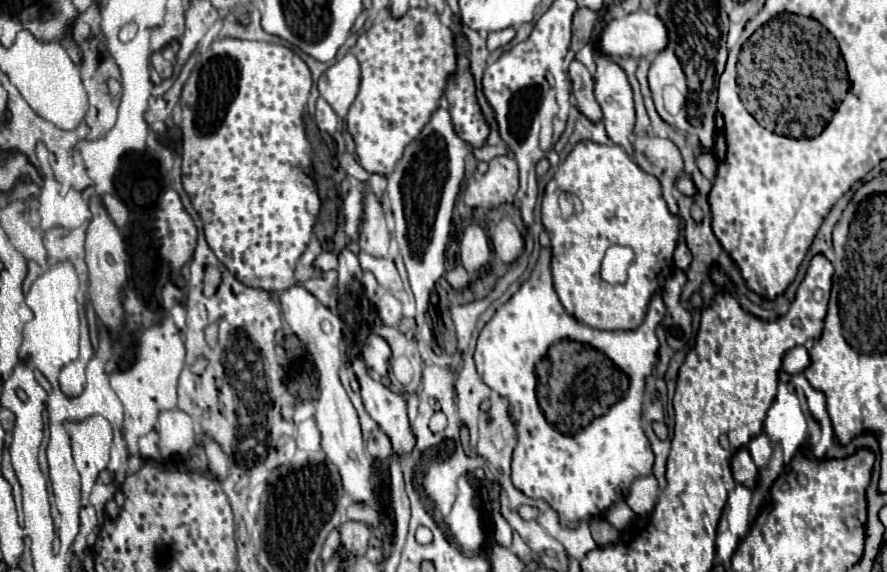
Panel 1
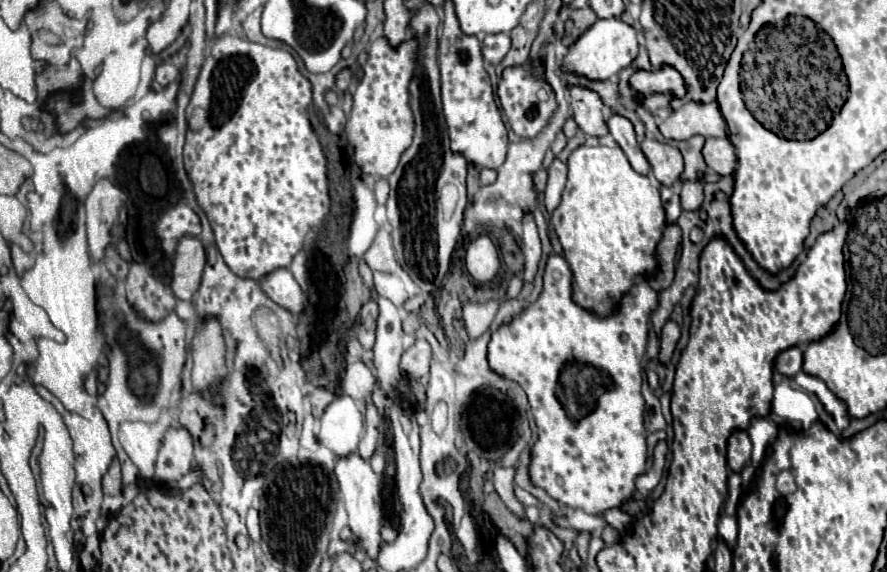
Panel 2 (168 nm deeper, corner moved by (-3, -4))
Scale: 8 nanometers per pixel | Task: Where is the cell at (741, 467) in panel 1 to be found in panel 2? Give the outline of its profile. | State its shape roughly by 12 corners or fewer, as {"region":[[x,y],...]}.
{"region":[[733,431],[727,445],[727,465],[741,471],[751,459],[747,431]]}

